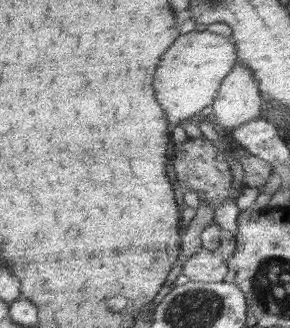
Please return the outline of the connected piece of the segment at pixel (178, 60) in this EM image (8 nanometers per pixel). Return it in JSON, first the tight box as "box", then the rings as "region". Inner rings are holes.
{"box":[157,30,239,129],"region":[[[207,30],[181,34],[169,55],[165,55],[165,63],[157,69],[157,93],[161,95],[161,105],[169,111],[169,129],[215,103],[225,78],[239,63],[233,38]]]}

